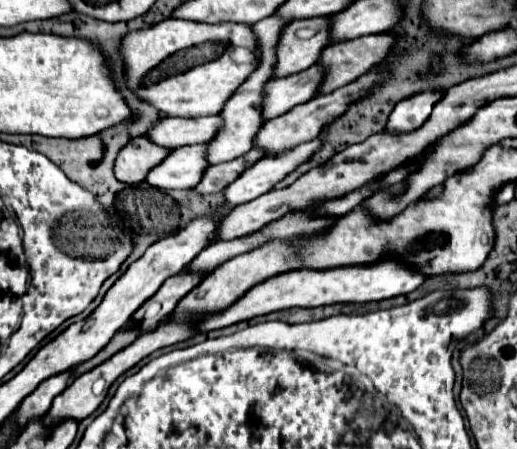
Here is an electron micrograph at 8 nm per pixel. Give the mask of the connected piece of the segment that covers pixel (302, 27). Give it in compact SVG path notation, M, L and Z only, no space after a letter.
M330 16L310 20L294 20L288 24L278 42L276 78L308 70L320 60L320 54L330 46Z

